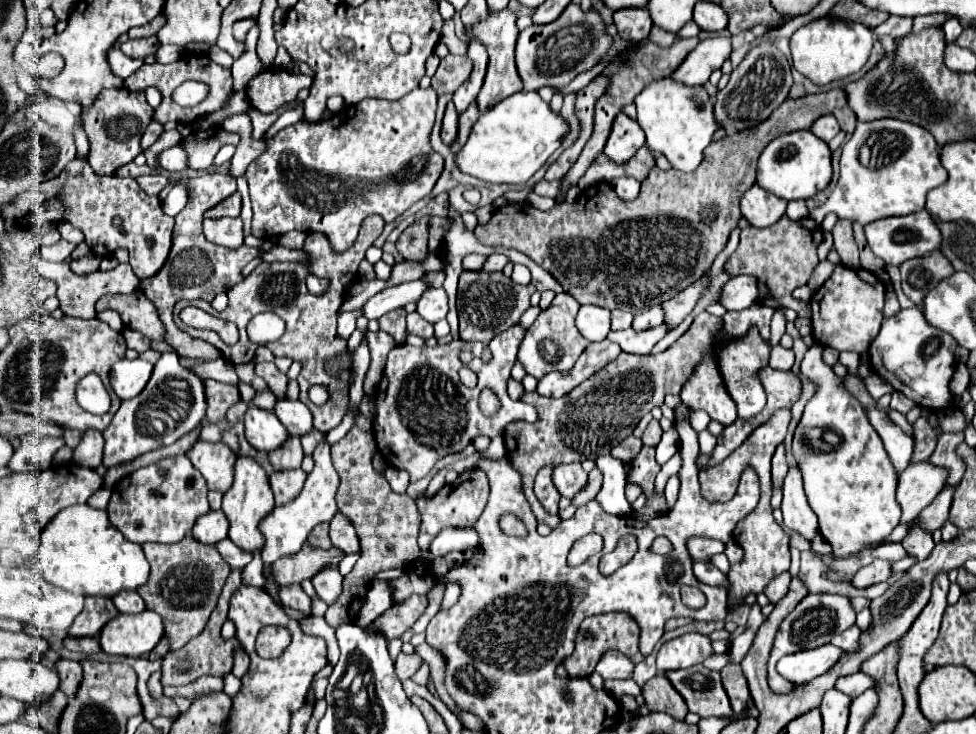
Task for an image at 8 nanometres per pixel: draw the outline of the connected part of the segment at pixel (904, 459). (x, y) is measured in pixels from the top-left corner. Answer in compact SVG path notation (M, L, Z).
M866 410L870 424L874 426L874 430L880 434L884 448L892 460L892 466L896 470L896 474L900 476L902 470L906 470L906 466L910 464L910 454L914 452L914 440L912 436L906 436L884 412L880 410Z

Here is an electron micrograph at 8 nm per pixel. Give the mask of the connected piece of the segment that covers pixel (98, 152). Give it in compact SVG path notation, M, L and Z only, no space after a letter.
M126 88L120 90L102 90L96 102L90 108L82 110L84 132L90 138L90 156L88 162L96 174L114 174L116 168L132 162L138 154L142 154L140 138L146 126L152 122L154 108L144 98L144 92L128 92Z

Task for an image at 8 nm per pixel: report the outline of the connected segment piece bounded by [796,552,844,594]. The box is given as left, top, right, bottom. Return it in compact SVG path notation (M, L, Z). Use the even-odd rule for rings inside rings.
M802 552L800 558L800 570L796 574L798 580L802 580L802 584L806 588L810 588L810 592L840 592L844 594L844 582L832 582L828 580L827 574L821 574L818 570L818 564L821 558L815 556L812 552Z

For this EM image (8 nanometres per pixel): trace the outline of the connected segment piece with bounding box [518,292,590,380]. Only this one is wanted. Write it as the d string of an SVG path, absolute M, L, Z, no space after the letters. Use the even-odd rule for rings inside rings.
M562 292L562 294L556 294L550 308L538 314L536 322L526 330L526 338L522 340L522 346L518 350L518 362L524 366L526 374L540 380L544 374L552 370L570 370L576 364L578 356L590 344L586 338L582 338L582 334L578 334L578 328L574 324L578 310L580 310L580 304L574 298L570 298L570 294Z

